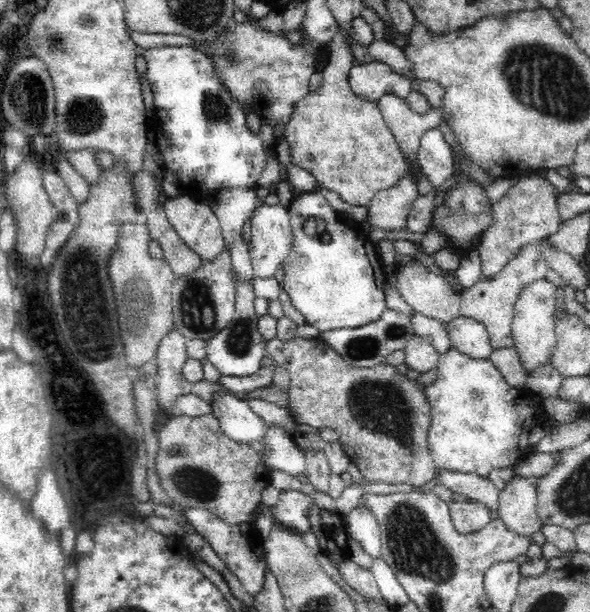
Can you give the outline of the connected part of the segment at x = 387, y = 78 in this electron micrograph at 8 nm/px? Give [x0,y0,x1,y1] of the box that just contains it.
[349,63,413,103]

